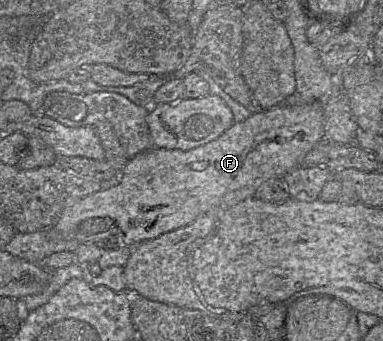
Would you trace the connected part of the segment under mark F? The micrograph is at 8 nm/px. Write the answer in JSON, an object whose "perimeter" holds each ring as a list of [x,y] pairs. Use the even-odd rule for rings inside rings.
{"perimeter":[[[319,102],[280,105],[261,113],[254,113],[243,122],[234,123],[218,138],[183,151],[153,147],[129,159],[120,174],[118,186],[98,191],[77,200],[67,207],[53,226],[62,239],[75,239],[79,243],[97,243],[113,240],[118,247],[138,244],[184,227],[200,215],[215,208],[229,208],[255,197],[262,183],[282,178],[301,166],[306,154],[325,138],[323,107]]]}

